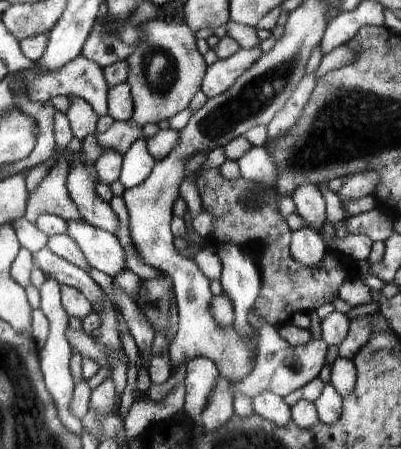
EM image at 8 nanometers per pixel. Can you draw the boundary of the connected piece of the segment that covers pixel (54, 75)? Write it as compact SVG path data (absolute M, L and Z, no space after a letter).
M84 53L74 58L64 70L39 71L39 79L33 86L32 101L48 101L58 95L82 98L99 116L108 114L107 88L102 66L90 60Z

